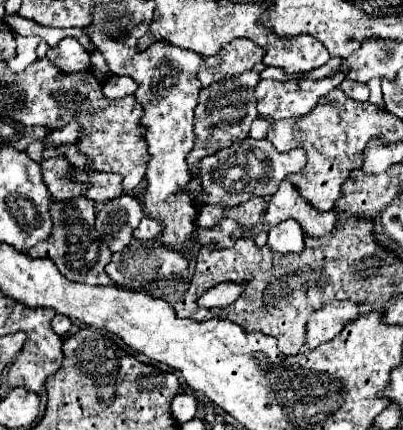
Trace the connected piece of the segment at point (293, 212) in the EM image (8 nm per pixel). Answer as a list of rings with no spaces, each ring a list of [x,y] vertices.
[[[284,180],[278,188],[278,192],[270,198],[268,208],[264,212],[264,222],[268,226],[276,226],[282,220],[296,220],[302,226],[302,232],[320,238],[326,232],[330,232],[330,228],[334,228],[336,224],[336,212],[316,212],[300,194],[298,190]]]

